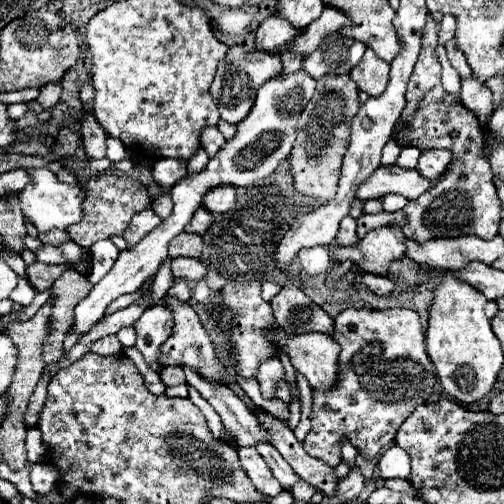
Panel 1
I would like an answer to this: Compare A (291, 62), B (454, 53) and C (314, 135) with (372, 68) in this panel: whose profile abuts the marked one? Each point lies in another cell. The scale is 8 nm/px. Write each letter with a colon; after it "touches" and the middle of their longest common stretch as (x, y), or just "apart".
A: apart
B: apart
C: touches (354, 81)

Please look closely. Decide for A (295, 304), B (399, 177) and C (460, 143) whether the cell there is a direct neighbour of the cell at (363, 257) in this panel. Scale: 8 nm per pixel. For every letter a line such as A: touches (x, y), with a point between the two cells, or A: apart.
A: apart
B: apart
C: touches (384, 226)

